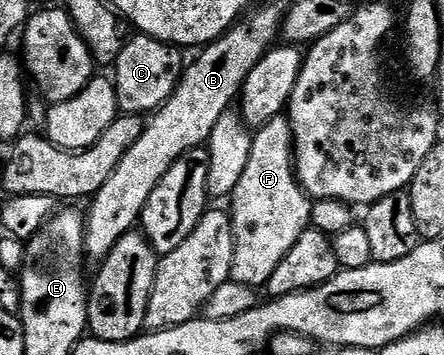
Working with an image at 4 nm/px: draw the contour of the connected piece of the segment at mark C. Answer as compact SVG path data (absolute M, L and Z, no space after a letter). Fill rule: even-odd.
M134 34L120 50L120 58L112 65L112 79L119 109L126 114L153 114L172 98L182 78L183 53L173 44L165 44L151 36Z

